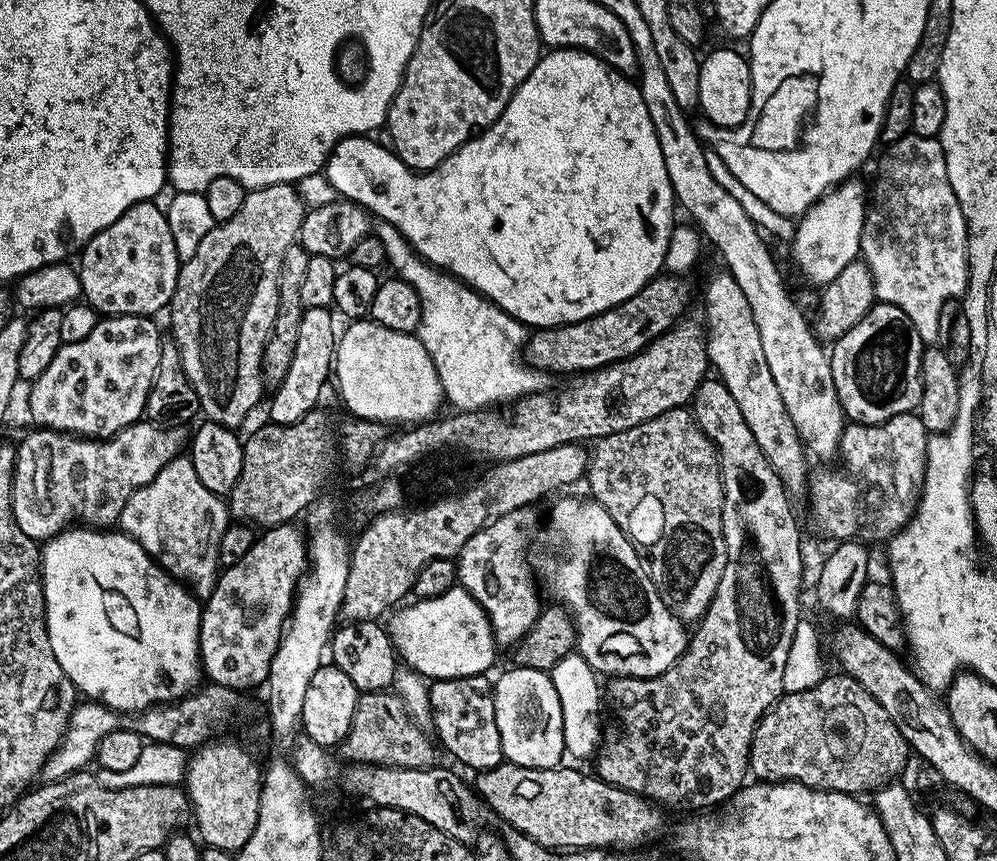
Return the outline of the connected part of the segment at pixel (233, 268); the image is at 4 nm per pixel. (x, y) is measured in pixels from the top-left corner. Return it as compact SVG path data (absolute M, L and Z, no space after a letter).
M271 184L265 188L251 189L245 195L242 202L242 210L238 210L238 214L234 214L234 218L216 222L210 232L202 238L202 242L198 244L197 250L194 251L194 256L181 263L180 273L178 274L178 286L172 295L170 305L172 332L170 332L170 336L180 348L182 370L186 370L186 378L190 378L190 386L194 386L194 390L198 394L200 411L211 423L221 424L233 430L239 429L239 424L255 410L256 403L260 400L260 395L266 392L264 377L260 375L260 367L264 361L264 347L268 341L268 336L272 333L272 327L278 314L278 274L282 266L282 254L286 254L286 250L291 244L297 243L306 211L306 205L300 201L300 196L296 193L296 190L298 190L296 184Z

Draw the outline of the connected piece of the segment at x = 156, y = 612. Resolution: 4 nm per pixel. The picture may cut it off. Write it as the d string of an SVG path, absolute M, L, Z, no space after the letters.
M69 526L43 545L40 575L50 650L77 693L85 692L89 701L102 703L117 714L139 714L154 704L171 704L196 691L202 680L201 601L152 560L134 538L119 530Z

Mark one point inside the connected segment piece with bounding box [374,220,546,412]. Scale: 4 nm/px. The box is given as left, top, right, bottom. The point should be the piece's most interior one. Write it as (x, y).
(477, 348)

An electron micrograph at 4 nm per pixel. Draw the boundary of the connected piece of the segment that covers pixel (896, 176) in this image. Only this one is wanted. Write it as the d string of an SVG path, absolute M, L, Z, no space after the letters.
M906 135L898 142L887 145L883 149L884 157L880 160L880 165L876 168L876 181L870 184L870 195L868 196L868 213L864 219L864 229L862 230L862 242L860 243L860 256L865 264L868 265L868 273L874 278L874 290L876 299L879 303L898 306L906 318L918 330L921 340L925 345L932 346L940 338L940 315L942 306L951 300L960 300L964 293L968 291L968 227L962 214L962 206L958 206L958 198L950 186L950 178L946 174L946 158L940 145L939 139L935 136L922 138L921 136Z

